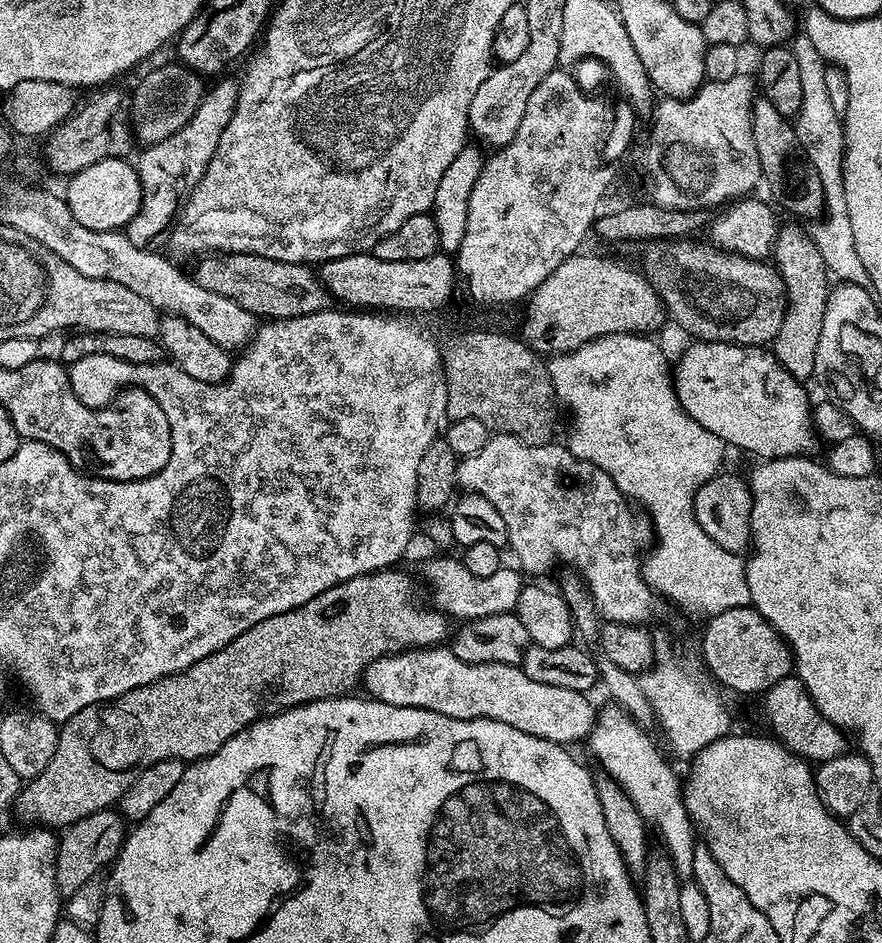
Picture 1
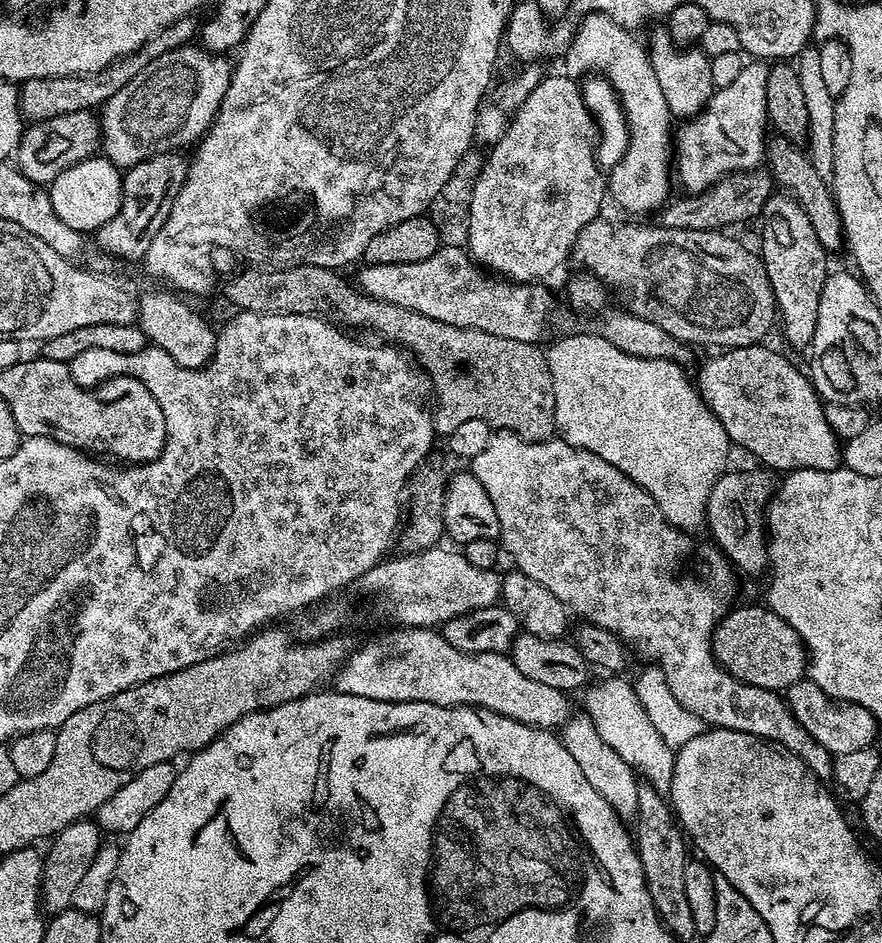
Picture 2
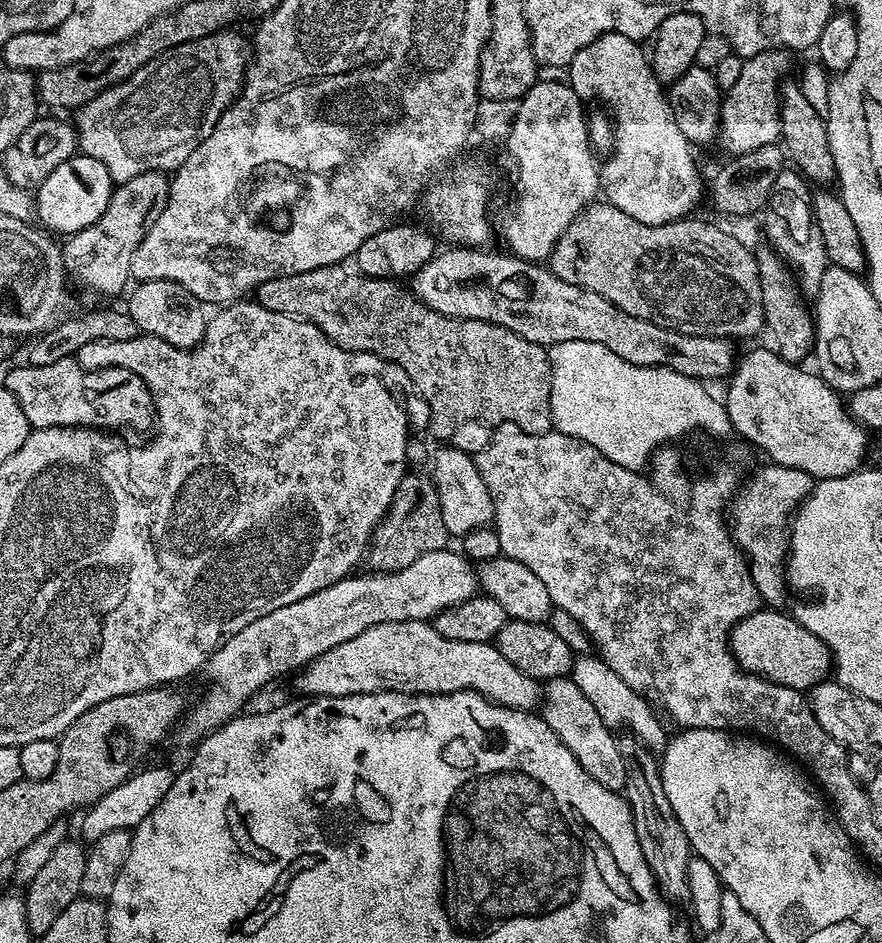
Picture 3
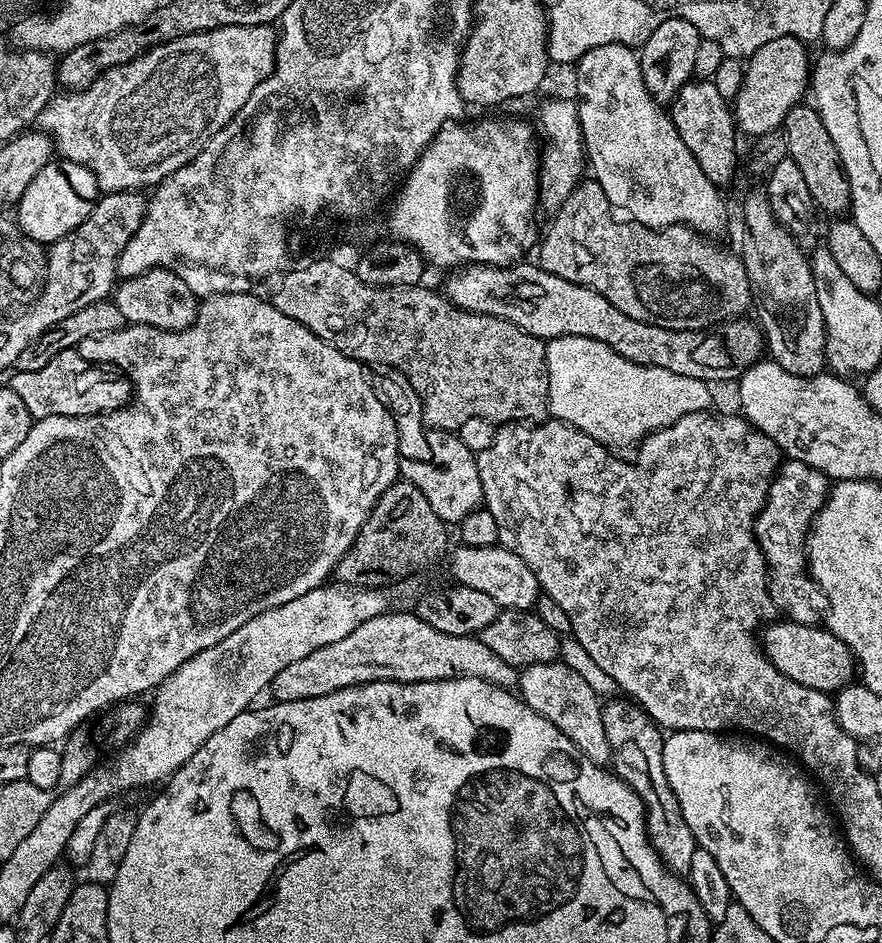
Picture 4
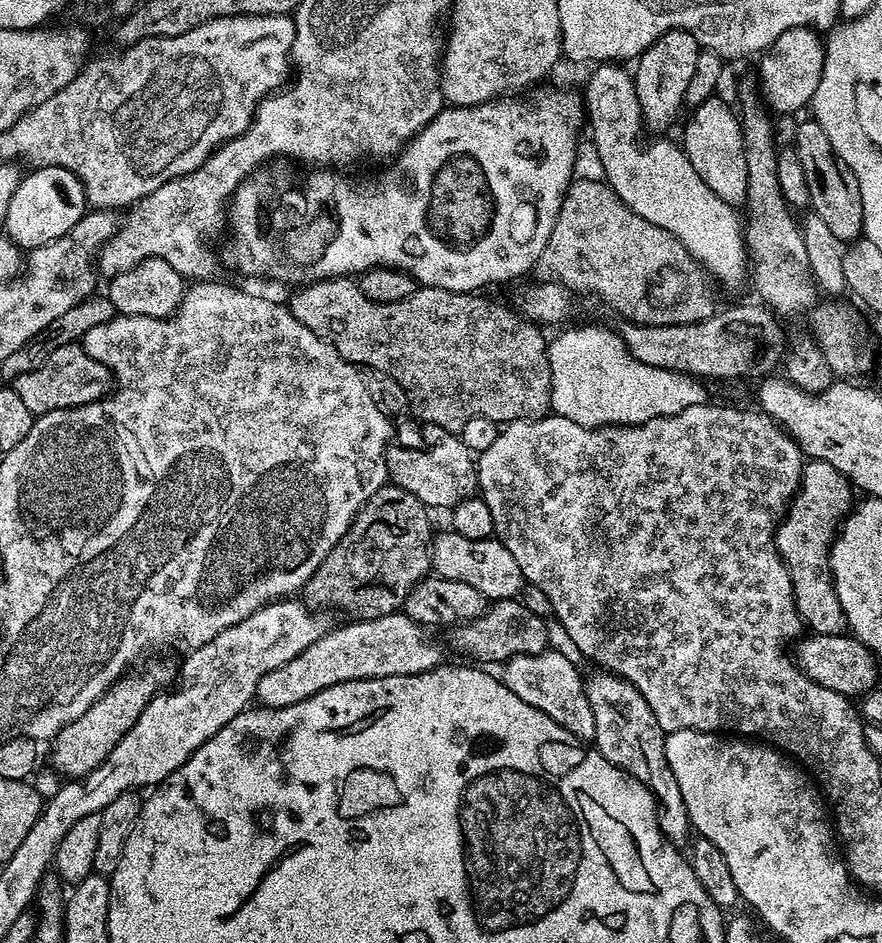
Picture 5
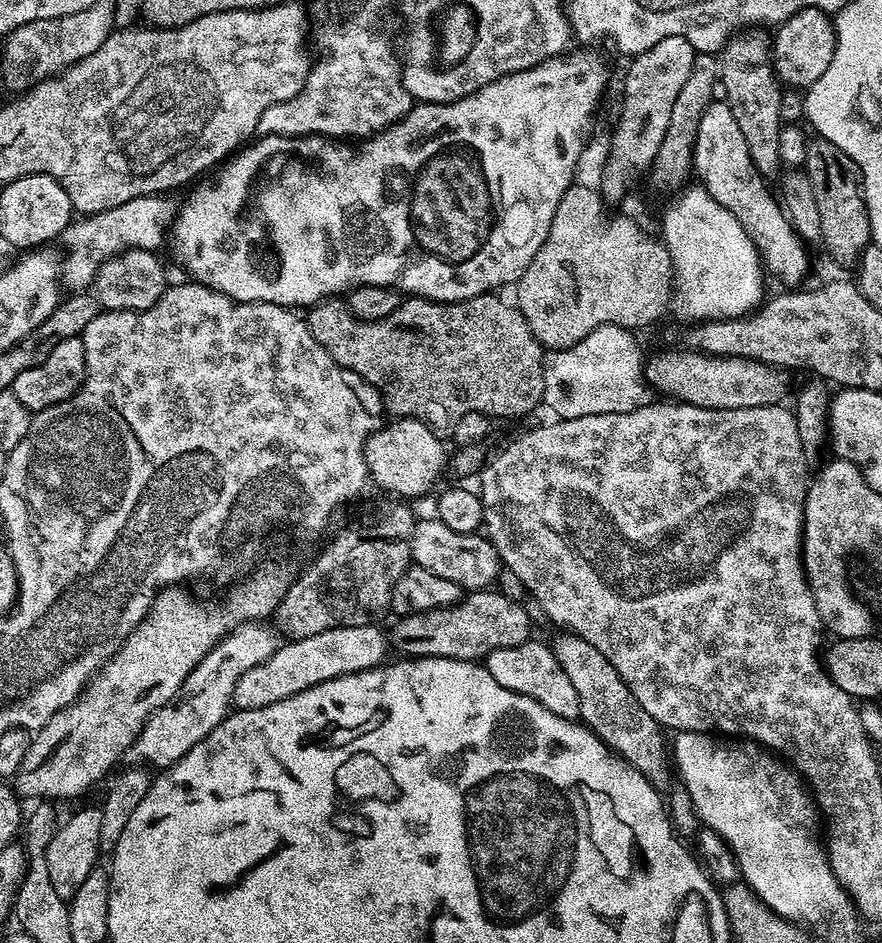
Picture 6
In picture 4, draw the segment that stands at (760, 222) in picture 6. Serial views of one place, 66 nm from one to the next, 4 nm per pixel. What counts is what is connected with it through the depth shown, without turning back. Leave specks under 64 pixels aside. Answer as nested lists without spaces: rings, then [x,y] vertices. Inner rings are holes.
[[[693,78],[684,84],[670,102],[670,115],[678,134],[682,134],[682,142],[686,142],[698,166],[702,166],[702,174],[706,174],[706,178],[710,178],[710,182],[717,186],[730,183],[736,172],[738,129],[729,101],[718,94],[711,79]]]

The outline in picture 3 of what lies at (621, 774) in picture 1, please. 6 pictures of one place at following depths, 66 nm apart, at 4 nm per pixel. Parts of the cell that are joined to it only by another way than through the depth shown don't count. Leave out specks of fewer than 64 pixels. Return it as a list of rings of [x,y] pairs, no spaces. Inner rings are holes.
[[[577,655],[572,661],[570,679],[578,686],[578,690],[582,690],[582,694],[586,694],[586,698],[590,698],[594,710],[598,710],[599,717],[602,722],[606,722],[608,728],[619,730],[625,724],[645,748],[656,754],[663,753],[670,736],[669,733],[664,733],[664,728],[656,717],[657,709],[639,692],[626,686],[626,682],[622,682],[622,678],[618,678],[618,674],[614,674],[614,670],[610,670],[610,666],[606,666],[599,655]]]

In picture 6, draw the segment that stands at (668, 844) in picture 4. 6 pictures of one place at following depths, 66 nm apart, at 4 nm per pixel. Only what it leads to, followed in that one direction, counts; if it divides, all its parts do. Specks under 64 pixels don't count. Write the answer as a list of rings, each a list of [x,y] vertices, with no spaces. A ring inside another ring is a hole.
[[[567,630],[561,631],[561,633],[561,636],[550,640],[550,647],[554,658],[558,658],[562,670],[566,670],[570,682],[574,685],[574,691],[578,694],[580,717],[583,723],[609,750],[623,758],[630,766],[634,766],[634,770],[642,773],[654,787],[661,790],[667,789],[669,787],[668,772],[670,776],[670,752],[666,747],[666,740],[664,744],[665,733],[658,727],[656,720],[650,718],[650,714],[646,714],[646,710],[642,710],[638,698],[634,698],[634,694],[630,694],[630,686],[626,686],[626,682],[622,682],[618,670],[614,670],[614,666],[610,666],[610,662],[606,662],[606,658],[602,658],[602,654],[598,654],[598,650],[594,650],[594,646],[590,646],[590,642],[572,635]]]

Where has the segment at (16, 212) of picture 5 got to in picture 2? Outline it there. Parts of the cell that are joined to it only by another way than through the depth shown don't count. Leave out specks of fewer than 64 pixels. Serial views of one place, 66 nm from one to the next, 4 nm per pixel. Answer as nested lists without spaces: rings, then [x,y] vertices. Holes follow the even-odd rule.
[[[97,154],[62,170],[62,174],[52,180],[47,194],[54,206],[54,214],[58,214],[66,226],[74,226],[74,230],[92,234],[120,212],[124,197],[124,177],[121,169],[110,163],[107,156]]]

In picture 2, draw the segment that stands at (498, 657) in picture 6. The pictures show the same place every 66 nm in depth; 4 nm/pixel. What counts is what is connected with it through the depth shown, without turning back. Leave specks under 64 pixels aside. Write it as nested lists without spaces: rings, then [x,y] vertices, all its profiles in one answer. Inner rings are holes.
[[[586,714],[579,715],[569,715],[562,726],[562,739],[566,750],[570,750],[574,762],[578,762],[586,782],[590,782],[590,786],[594,786],[594,790],[598,790],[598,794],[606,798],[606,802],[619,814],[620,819],[625,822],[635,821],[638,814],[637,773],[633,772],[629,764],[622,762],[622,758],[614,754],[610,746],[606,746],[606,742],[599,736],[592,719]]]

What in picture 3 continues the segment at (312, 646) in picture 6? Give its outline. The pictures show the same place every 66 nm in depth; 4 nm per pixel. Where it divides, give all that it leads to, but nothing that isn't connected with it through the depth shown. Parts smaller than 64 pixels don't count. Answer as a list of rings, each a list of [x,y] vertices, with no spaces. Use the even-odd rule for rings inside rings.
[[[422,620],[382,622],[378,626],[370,626],[362,630],[358,638],[350,638],[350,642],[338,642],[334,650],[326,650],[326,654],[308,661],[295,673],[294,679],[297,690],[304,698],[353,696],[371,692],[409,692],[431,696],[451,692],[478,692],[495,704],[525,710],[535,709],[542,700],[541,685],[534,678],[522,674],[522,670],[518,670],[511,662],[506,662],[495,643],[454,642],[450,638],[442,638],[436,627]]]

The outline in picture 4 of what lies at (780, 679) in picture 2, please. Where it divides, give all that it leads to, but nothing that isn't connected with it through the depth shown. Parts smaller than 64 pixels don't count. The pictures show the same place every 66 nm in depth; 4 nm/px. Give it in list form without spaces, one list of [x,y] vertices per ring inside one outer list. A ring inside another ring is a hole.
[[[787,618],[777,619],[763,629],[762,647],[766,659],[782,670],[786,678],[794,678],[794,682],[802,682],[802,686],[810,686],[810,690],[835,694],[858,676],[856,659],[850,646],[846,646],[846,642],[824,626],[795,624]]]

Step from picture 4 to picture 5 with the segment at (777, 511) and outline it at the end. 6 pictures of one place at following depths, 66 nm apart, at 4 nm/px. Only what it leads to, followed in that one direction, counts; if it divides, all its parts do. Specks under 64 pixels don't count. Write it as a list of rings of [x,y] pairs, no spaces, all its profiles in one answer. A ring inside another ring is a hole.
[[[808,460],[804,465],[804,473],[800,479],[800,488],[792,497],[788,511],[784,513],[783,520],[776,526],[776,549],[788,567],[792,579],[792,593],[796,596],[796,609],[800,615],[803,627],[809,633],[818,636],[838,636],[845,631],[844,611],[838,602],[838,594],[832,585],[832,572],[828,569],[828,553],[832,551],[832,542],[844,519],[853,507],[853,485],[830,462],[821,460]]]

